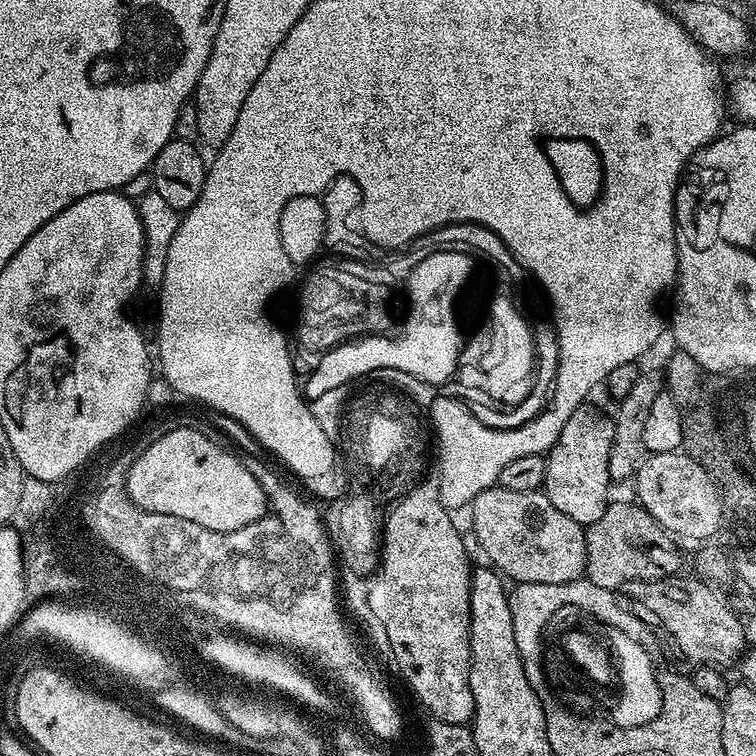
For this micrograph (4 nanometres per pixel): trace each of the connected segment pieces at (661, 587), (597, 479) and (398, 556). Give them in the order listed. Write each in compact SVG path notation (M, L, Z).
M680 579L628 581L618 589L618 595L628 611L645 620L649 628L664 631L673 646L689 660L689 665L725 666L731 660L732 663L739 661L746 648L744 620L736 617L720 601L714 588L701 579Z
M581 406L566 418L558 442L546 453L544 461L543 493L567 517L574 522L589 526L601 518L609 506L608 484L610 477L610 446L614 440L614 422L609 413L596 408Z
M430 475L426 478L428 484L424 483L424 487L419 487L419 491L408 497L408 500L404 501L404 504L400 505L400 508L393 512L392 520L387 520L385 524L382 526L382 543L379 545L379 567L376 574L380 577L380 580L375 581L375 583L371 584L371 604L372 611L376 612L377 620L380 620L381 623L387 624L389 639L392 640L392 643L389 644L389 650L394 652L394 662L396 663L396 667L398 669L399 675L404 678L405 682L412 687L412 692L417 696L418 699L424 703L424 708L428 712L433 712L431 715L438 720L444 720L448 724L463 724L467 725L469 721L471 721L472 716L474 714L474 694L470 690L470 642L468 639L470 638L470 582L472 581L472 568L470 567L470 563L468 564L468 552L464 549L464 540L460 537L460 532L456 529L456 524L451 520L449 509L445 508L442 501L440 501L440 481L437 479L435 475Z

